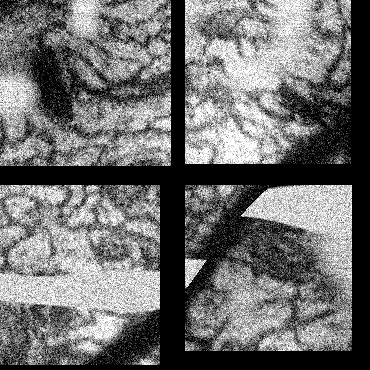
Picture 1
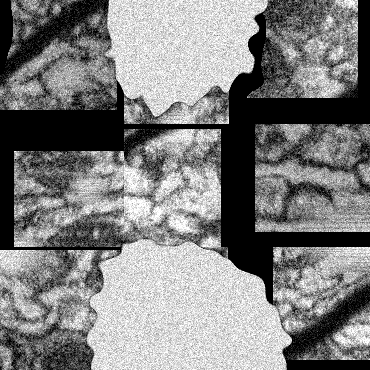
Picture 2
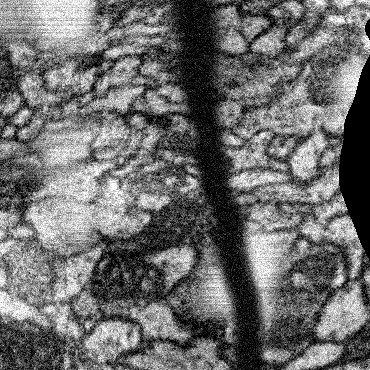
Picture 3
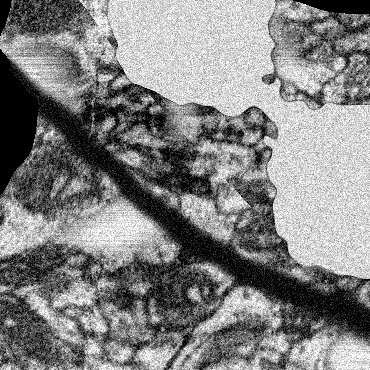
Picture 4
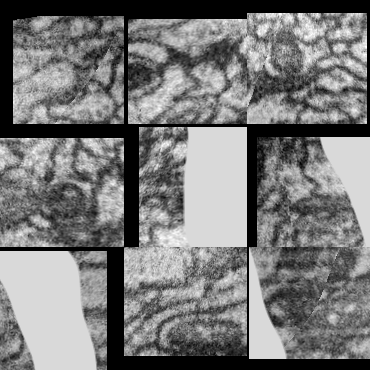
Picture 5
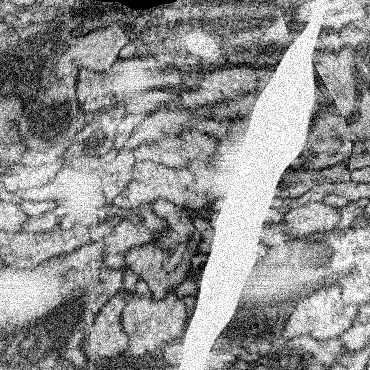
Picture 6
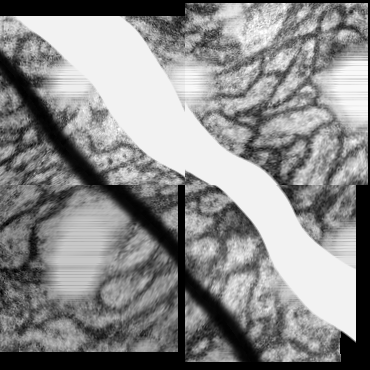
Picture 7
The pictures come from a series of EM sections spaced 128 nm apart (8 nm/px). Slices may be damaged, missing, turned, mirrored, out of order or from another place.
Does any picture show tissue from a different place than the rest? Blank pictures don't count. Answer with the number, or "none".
none

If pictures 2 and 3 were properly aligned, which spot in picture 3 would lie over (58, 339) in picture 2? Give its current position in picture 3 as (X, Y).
(36, 346)

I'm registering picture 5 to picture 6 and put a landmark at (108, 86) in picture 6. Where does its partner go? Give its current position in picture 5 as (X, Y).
(145, 274)

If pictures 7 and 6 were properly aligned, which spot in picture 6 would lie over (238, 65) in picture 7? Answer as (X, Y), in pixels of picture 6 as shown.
(338, 164)

